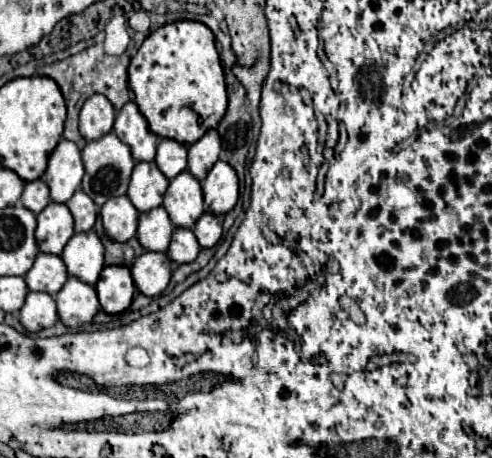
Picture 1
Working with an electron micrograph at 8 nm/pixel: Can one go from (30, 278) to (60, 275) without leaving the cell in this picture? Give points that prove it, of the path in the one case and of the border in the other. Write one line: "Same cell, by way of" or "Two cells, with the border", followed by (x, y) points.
Same cell, by way of (45, 271)

